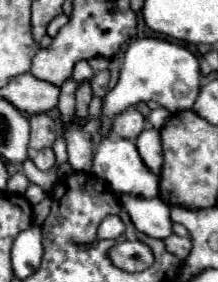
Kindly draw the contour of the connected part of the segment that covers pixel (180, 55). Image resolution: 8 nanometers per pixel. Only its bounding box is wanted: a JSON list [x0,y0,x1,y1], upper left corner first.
[101,38,201,134]

